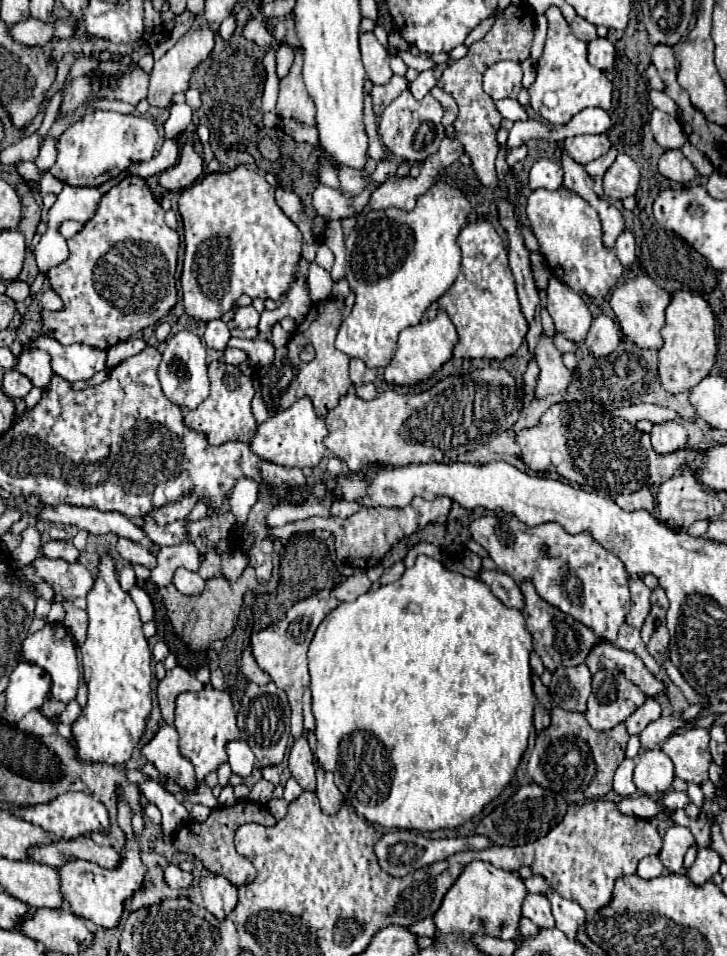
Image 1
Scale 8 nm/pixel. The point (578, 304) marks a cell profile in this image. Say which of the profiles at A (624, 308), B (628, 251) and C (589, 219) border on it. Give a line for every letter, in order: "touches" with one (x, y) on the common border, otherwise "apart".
A: apart
B: apart
C: touches (569, 287)

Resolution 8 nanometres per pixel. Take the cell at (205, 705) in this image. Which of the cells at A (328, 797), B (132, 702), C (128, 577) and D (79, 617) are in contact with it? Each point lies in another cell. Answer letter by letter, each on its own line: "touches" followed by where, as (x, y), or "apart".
A: apart
B: apart
C: apart
D: apart

